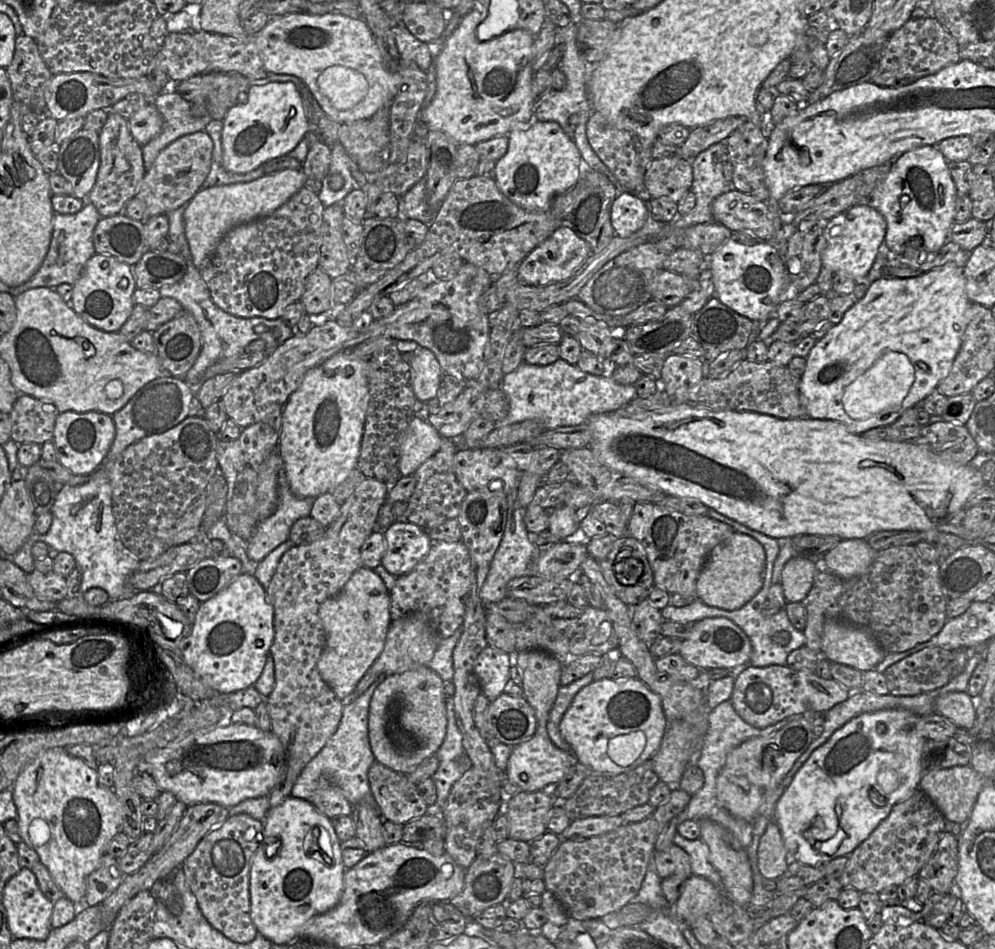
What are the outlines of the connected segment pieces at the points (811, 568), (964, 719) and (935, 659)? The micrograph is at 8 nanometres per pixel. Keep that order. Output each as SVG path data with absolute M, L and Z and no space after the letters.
M807 556L793 557L781 573L783 594L789 602L801 602L808 595L819 570L819 565Z
M949 692L934 702L934 712L950 719L958 728L970 730L976 719L976 700L967 692Z
M927 647L888 667L883 674L889 693L917 696L946 685L952 678L954 654L941 647Z

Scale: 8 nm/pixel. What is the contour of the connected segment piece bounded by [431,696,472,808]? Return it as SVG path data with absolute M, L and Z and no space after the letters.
M446 696L445 706L446 734L441 746L435 753L439 765L431 777L437 790L435 804L441 808L445 806L453 784L472 767L471 760L462 744L462 734L456 724L454 701L451 696Z

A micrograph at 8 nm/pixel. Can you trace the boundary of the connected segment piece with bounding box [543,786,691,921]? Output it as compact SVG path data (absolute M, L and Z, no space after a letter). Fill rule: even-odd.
M674 786L668 799L641 822L627 823L606 834L587 839L561 840L543 866L545 888L553 893L571 919L601 918L620 910L639 892L655 852L658 834L668 821L685 809L690 799L690 794Z

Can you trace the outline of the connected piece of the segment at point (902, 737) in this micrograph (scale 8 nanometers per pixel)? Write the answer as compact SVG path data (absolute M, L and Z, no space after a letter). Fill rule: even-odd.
M888 709L860 714L836 730L824 744L819 746L811 754L807 761L805 761L805 763L794 775L791 783L788 785L788 787L786 787L780 796L774 809L774 818L780 828L784 846L790 859L799 861L809 866L818 866L825 865L837 857L851 855L851 853L870 836L870 834L878 827L878 825L890 815L892 808L897 803L906 800L916 790L919 789L919 784L924 774L921 765L922 751L927 739L917 731L918 717L920 716L906 709ZM880 724L885 725L886 729L884 732L879 732L878 727ZM885 768L896 770L900 776L899 787L894 792L886 794L886 800L880 793L874 791L874 789L876 789L874 784L877 784L877 774L880 770Z

